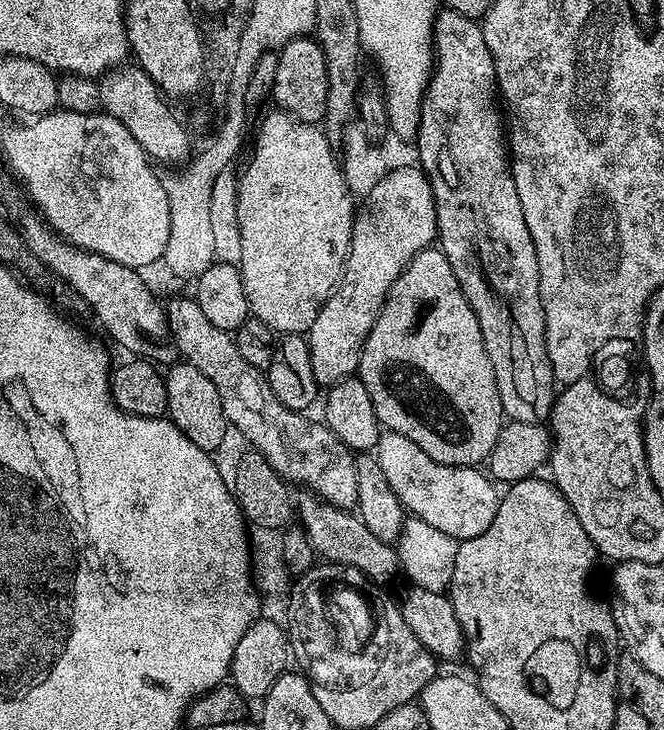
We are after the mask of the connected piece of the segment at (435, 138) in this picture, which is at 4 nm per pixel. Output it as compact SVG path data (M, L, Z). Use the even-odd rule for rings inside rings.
M447 10L437 11L436 25L432 28L432 35L434 37L434 67L428 77L428 89L424 92L424 101L420 111L420 128L416 132L414 144L415 147L420 147L418 164L428 175L428 181L434 194L438 247L450 262L450 266L454 270L454 278L458 278L458 286L462 286L462 294L466 294L466 302L470 302L470 306L478 318L478 326L482 330L482 342L486 346L486 354L490 358L490 366L494 370L494 378L498 386L498 394L502 398L505 417L516 424L544 424L552 414L554 381L552 379L552 363L548 357L546 338L544 337L544 307L540 301L538 254L534 254L534 238L530 238L530 230L526 230L522 202L518 202L518 190L514 186L510 167L510 152L506 147L506 128L502 123L502 108L498 103L494 58L486 46L483 27L471 16L463 16Z

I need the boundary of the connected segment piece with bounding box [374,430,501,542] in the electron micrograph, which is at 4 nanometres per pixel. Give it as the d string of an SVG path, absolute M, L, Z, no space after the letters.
M387 430L381 431L374 455L400 503L411 515L422 518L422 522L430 522L434 530L442 530L442 534L450 534L450 538L459 542L482 534L490 522L494 522L501 493L496 492L497 485L479 467L451 468L434 462L434 458L430 458L426 450L418 450L406 434Z

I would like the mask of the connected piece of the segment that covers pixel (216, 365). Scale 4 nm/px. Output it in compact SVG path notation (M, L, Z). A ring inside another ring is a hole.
M191 295L176 296L167 301L166 313L177 353L187 363L198 366L198 370L214 382L229 425L235 431L237 428L286 482L305 484L309 493L334 507L355 509L358 505L358 478L354 474L356 456L352 449L345 446L327 424L310 421L305 413L282 406L272 393L265 373L250 366L250 362L238 354L233 333L218 330L218 326L206 322L202 306L198 306Z

